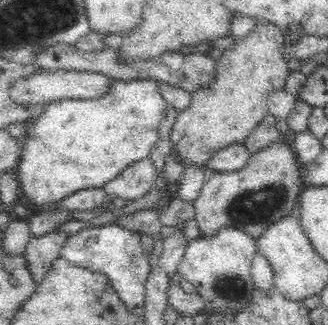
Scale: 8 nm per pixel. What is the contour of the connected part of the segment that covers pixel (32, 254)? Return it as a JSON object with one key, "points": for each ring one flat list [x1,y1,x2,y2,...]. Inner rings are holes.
{"points":[[57,230,42,236,32,235,30,237,30,243,25,249,24,258,28,261,28,269,32,273,34,283,40,284,40,281,50,270,53,261,60,257,65,240,68,240,68,234]]}

